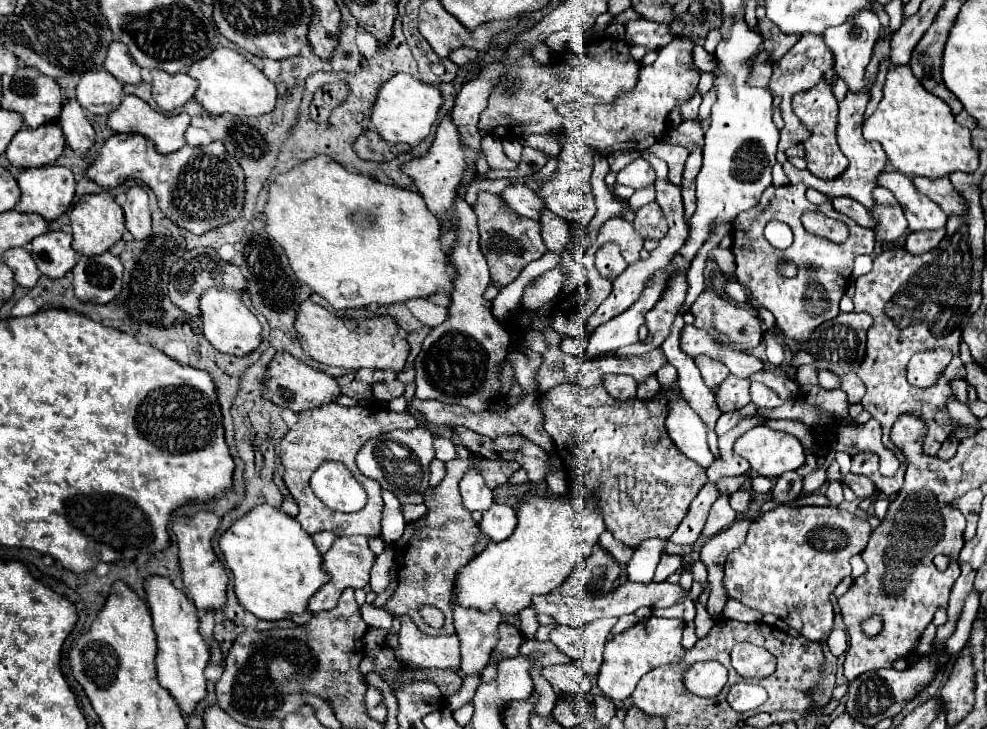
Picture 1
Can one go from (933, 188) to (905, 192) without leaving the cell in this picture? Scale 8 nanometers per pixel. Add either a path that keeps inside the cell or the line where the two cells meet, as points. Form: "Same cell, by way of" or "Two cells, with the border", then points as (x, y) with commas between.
Two cells, with the border (912, 178), (913, 185), (917, 188), (917, 191), (938, 203), (948, 216)

